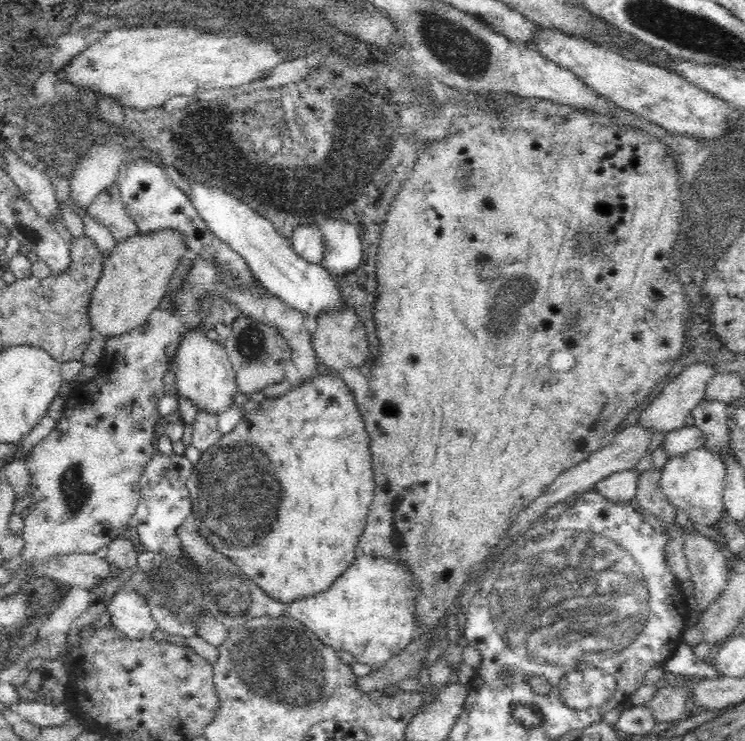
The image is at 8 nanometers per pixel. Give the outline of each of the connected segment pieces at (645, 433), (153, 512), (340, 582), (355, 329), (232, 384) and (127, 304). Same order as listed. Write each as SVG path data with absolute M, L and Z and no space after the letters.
M640 421L624 428L622 431L618 431L610 444L604 445L597 451L594 451L588 456L587 460L579 463L578 466L570 468L570 470L561 474L552 484L549 484L548 488L520 514L520 518L516 520L516 528L520 530L520 528L526 528L528 524L532 526L534 519L540 516L542 512L546 512L547 508L554 506L557 502L566 500L572 494L580 495L584 491L594 489L598 481L604 480L604 478L610 476L613 472L634 470L636 464L644 458L646 450L650 448L655 432L656 429L648 427L648 425L640 423Z
M156 444L154 447L154 456L150 458L139 478L141 497L133 514L132 524L137 529L146 551L168 554L168 558L177 560L181 557L181 544L175 532L192 512L193 504L190 500L190 491L186 488L186 481L193 472L193 464L184 455L166 456L156 448Z
M359 554L327 589L286 604L286 611L288 615L314 632L326 646L336 652L350 652L358 662L377 669L400 654L414 637L420 636L420 632L417 632L415 628L415 622L418 621L415 620L414 614L416 596L418 596L417 588L415 588L413 576L405 566L385 558L372 558Z
M336 307L322 311L311 323L312 347L317 359L333 373L339 373L346 367L360 367L366 361L368 337L364 324L351 307Z
M200 329L190 330L177 346L177 352L171 362L171 371L176 376L180 397L193 401L198 409L206 409L217 415L227 410L232 395L238 392L235 372L228 354L220 342L214 342Z
M174 228L140 231L117 241L107 255L101 276L96 284L90 302L91 326L98 332L118 336L146 322L150 313L166 296L174 272L182 258L189 255L184 233Z

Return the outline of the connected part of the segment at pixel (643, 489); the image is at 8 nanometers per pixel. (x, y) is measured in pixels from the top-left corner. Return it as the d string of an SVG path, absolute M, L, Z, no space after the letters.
M646 468L637 473L637 489L635 500L638 500L638 506L649 513L652 513L663 522L669 524L669 527L675 521L674 506L666 498L659 485L661 470Z

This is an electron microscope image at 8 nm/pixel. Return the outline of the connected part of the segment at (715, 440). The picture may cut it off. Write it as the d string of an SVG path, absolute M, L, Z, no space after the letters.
M702 398L692 409L694 424L706 433L706 447L714 449L718 454L727 451L729 446L728 404L720 400Z

